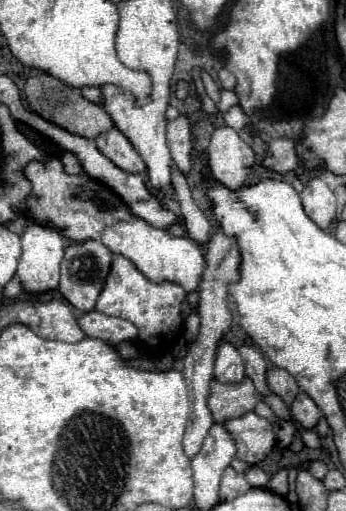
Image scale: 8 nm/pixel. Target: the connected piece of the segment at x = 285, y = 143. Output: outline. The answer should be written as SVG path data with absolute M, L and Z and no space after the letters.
M279 138L275 142L269 142L269 154L263 164L281 174L295 170L301 162L295 146L297 146L297 138Z

